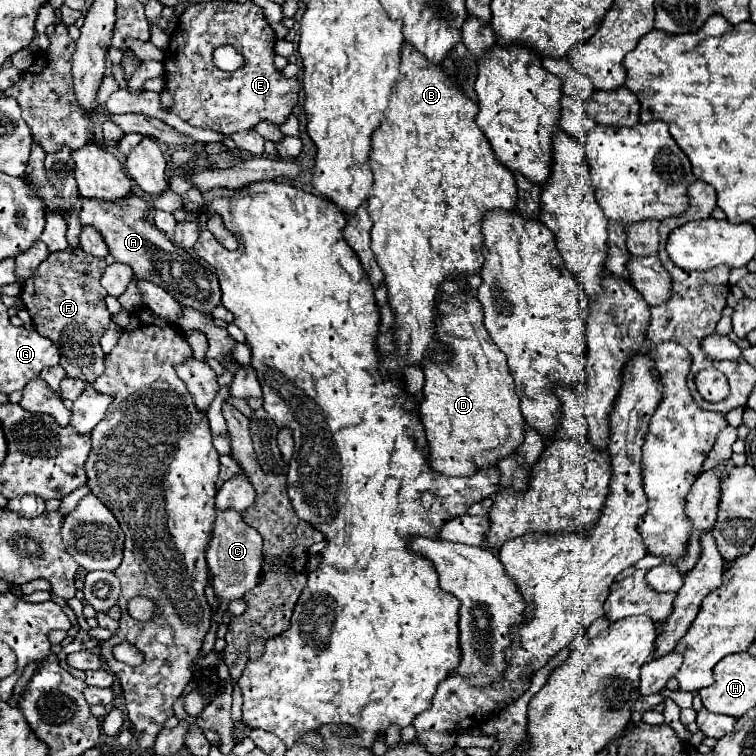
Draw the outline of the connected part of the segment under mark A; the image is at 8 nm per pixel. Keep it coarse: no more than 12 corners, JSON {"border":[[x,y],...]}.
{"border":[[82,200],[110,254],[180,304],[212,314],[214,268],[142,220],[146,200]]}

